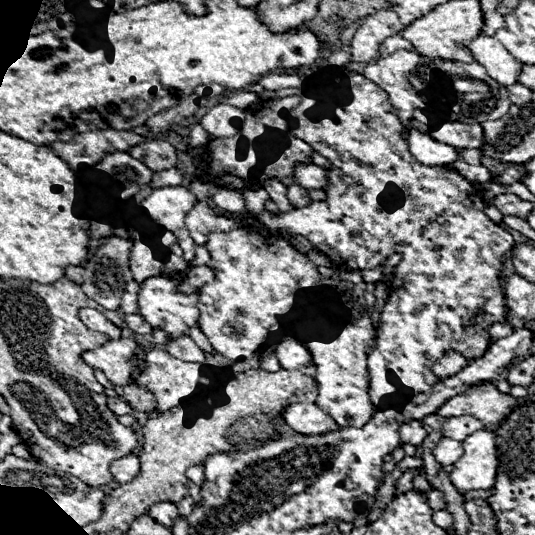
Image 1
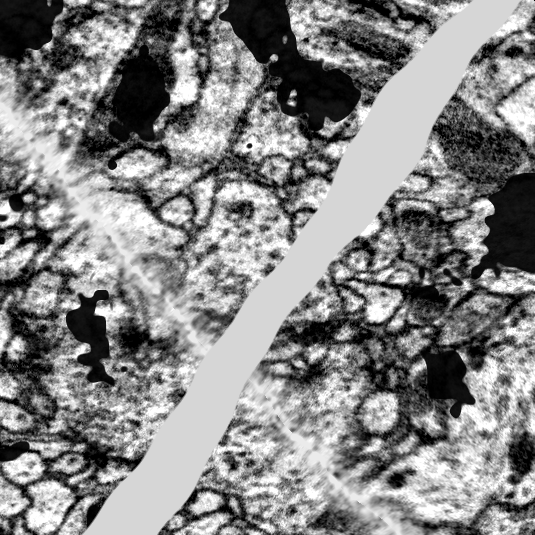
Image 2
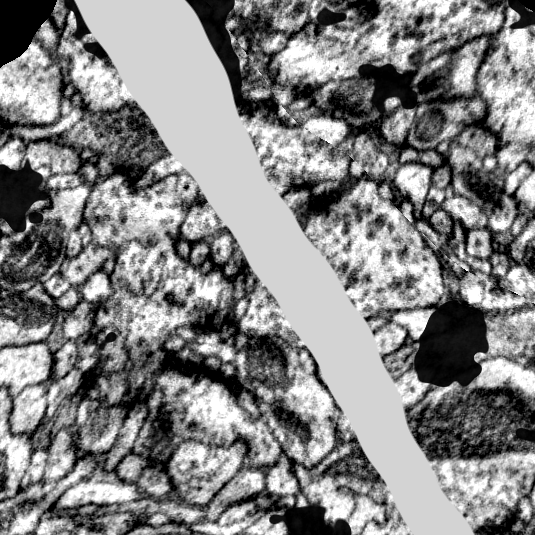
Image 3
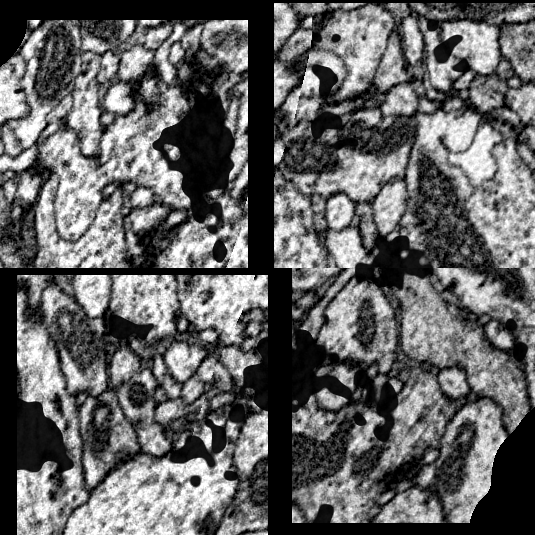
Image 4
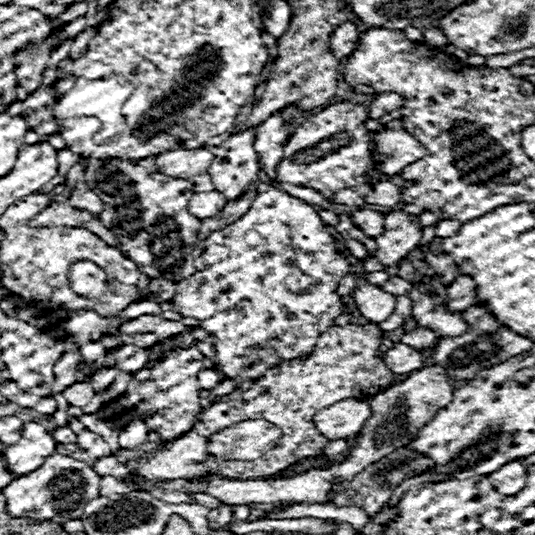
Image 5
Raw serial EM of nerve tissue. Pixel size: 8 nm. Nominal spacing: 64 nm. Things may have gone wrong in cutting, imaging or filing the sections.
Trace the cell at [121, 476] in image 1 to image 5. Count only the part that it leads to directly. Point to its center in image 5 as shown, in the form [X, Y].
[344, 39]

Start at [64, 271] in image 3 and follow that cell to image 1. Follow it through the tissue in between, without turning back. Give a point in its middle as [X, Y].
[461, 135]

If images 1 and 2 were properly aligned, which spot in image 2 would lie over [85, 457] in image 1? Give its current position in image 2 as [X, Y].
[298, 17]

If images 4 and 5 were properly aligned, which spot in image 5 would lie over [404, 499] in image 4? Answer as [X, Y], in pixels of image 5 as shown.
[465, 42]

